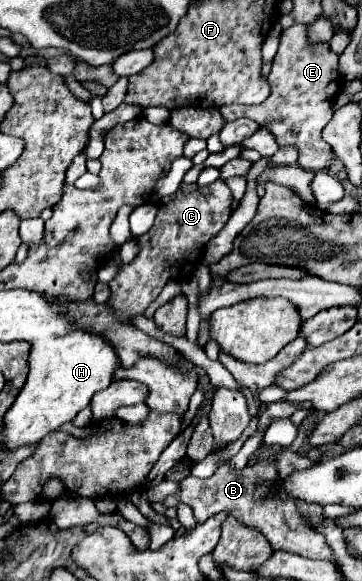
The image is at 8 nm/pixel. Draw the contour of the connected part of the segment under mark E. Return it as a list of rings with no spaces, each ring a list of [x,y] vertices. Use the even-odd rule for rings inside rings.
[[[294,24],[282,30],[280,46],[272,62],[268,82],[272,92],[266,102],[258,106],[222,106],[222,116],[226,116],[226,120],[230,122],[238,118],[252,118],[260,126],[268,128],[280,146],[298,146],[298,166],[306,170],[328,168],[334,154],[330,152],[330,144],[322,140],[322,128],[330,122],[334,114],[330,110],[330,98],[334,102],[340,92],[342,76],[338,56],[328,50],[326,42],[312,44],[308,40],[308,26]]]

